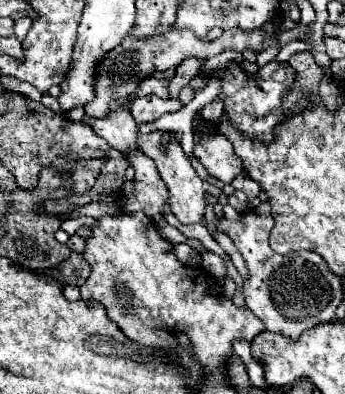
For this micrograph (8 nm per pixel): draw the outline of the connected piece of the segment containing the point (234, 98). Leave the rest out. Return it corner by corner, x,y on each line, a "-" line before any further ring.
271,61
261,67
257,73
247,73
239,63
229,63
227,69
217,69
215,75
207,75
207,79
221,79
221,93
217,95
223,101
223,113
227,115
229,123
233,123
243,137
257,139
269,145
275,139
275,127
285,121
287,113
283,111
281,103
283,97
291,91
295,71
285,61

